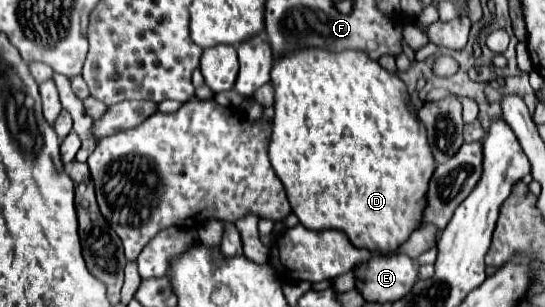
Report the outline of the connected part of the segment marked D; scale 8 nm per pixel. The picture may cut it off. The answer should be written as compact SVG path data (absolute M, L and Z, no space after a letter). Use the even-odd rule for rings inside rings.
M307 47L307 49L295 49L291 53L285 55L277 55L273 61L273 71L271 71L271 83L275 89L275 117L271 121L271 139L269 139L269 159L271 165L277 173L277 177L281 179L287 199L291 203L293 213L299 217L301 225L305 225L307 229L339 229L343 231L349 241L359 247L359 249L369 249L369 251L381 251L381 253L391 253L395 247L399 247L403 241L409 239L409 235L419 227L419 219L421 219L421 211L425 205L425 191L427 191L427 183L433 175L435 169L435 161L427 143L427 131L425 125L417 119L417 113L411 111L411 99L407 93L405 83L399 79L397 73L391 73L387 69L383 69L377 61L369 59L369 55L365 55L365 51L355 51L355 49L347 49L347 51L327 51L327 49L317 49L317 47Z

